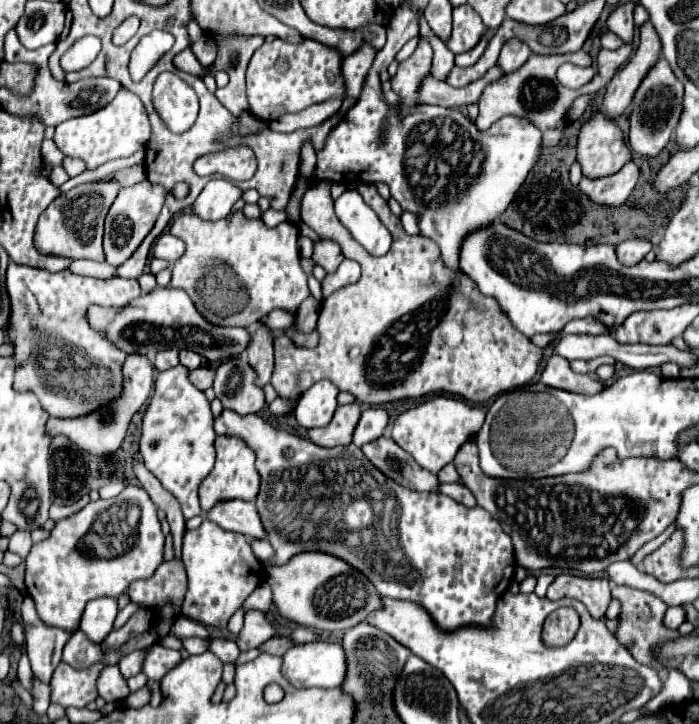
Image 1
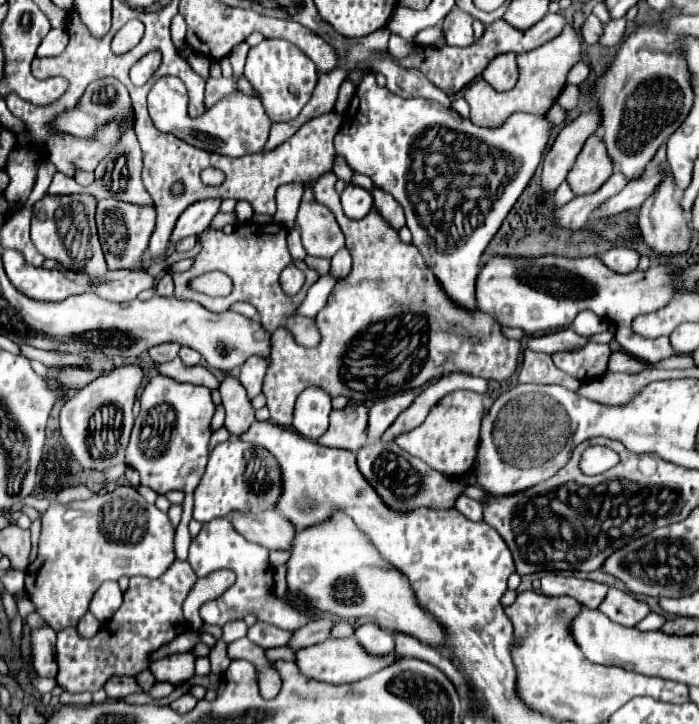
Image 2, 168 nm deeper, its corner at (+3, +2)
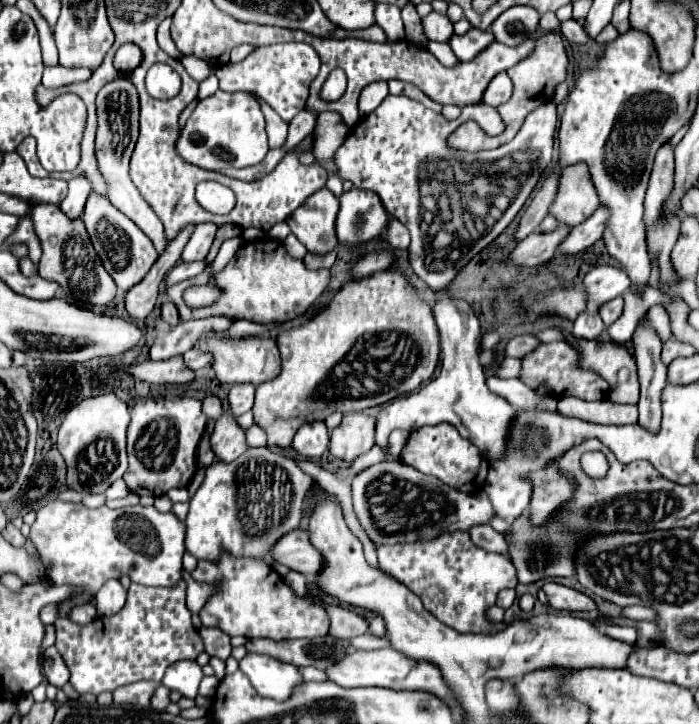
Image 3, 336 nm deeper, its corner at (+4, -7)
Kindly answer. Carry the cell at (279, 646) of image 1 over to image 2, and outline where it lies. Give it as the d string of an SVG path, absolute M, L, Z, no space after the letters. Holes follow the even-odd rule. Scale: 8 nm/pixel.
M314 619L308 625L304 625L304 627L300 627L298 631L292 633L290 647L294 651L298 651L302 647L308 647L308 645L314 645L314 643L322 643L322 641L326 641L330 637L332 627L334 627L334 623L330 619Z

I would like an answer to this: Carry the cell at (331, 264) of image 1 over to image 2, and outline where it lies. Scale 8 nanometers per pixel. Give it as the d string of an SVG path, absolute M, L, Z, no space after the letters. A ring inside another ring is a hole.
M312 186L304 187L304 197L296 217L302 233L302 243L308 255L330 259L338 249L344 247L344 235L326 205L316 205Z

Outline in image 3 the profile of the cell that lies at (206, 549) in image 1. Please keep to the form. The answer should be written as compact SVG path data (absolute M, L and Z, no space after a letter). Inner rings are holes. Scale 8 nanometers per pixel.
M221 550L217 562L199 560L197 568L191 572L197 582L221 582L221 588L215 596L207 600L199 618L203 626L219 628L229 636L247 636L247 638L315 638L325 636L329 620L325 608L309 598L299 598L283 582L283 578L259 558L233 556Z

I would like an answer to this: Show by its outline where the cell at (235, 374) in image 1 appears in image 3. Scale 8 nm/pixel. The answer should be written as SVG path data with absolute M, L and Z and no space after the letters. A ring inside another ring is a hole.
M225 410L223 416L215 422L215 430L211 434L211 446L219 460L233 462L237 460L249 446L245 442L245 428L241 428L231 410Z

